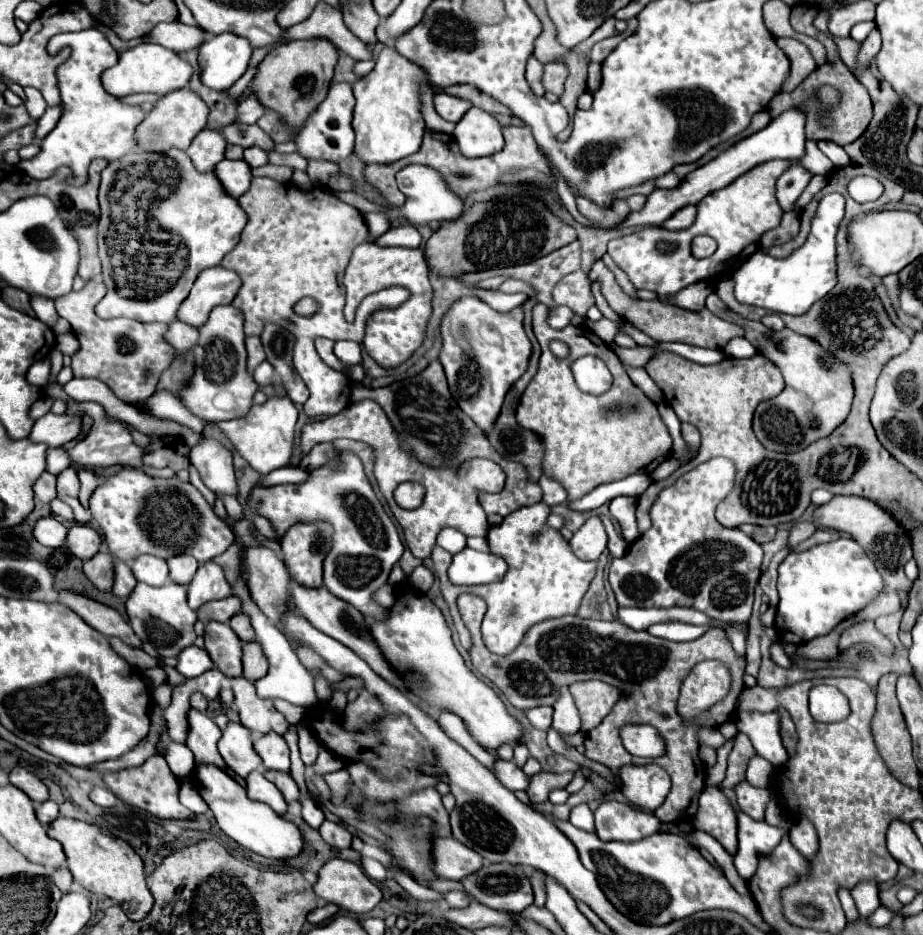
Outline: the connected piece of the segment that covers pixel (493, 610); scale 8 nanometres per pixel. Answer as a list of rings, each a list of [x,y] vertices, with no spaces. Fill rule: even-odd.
[[[540,501],[536,505],[516,509],[514,513],[504,517],[500,525],[490,527],[487,535],[490,552],[508,563],[508,571],[500,583],[476,587],[460,587],[450,583],[446,575],[450,567],[450,553],[444,551],[442,547],[434,547],[432,551],[434,573],[440,579],[442,595],[450,607],[452,617],[456,619],[456,631],[460,635],[460,643],[464,649],[470,649],[470,631],[464,627],[464,621],[456,607],[456,599],[462,593],[474,593],[486,599],[488,611],[482,623],[482,637],[486,647],[496,655],[510,655],[514,647],[522,641],[524,633],[536,623],[550,617],[576,615],[580,601],[596,575],[596,561],[578,559],[572,553],[570,543],[560,535],[560,531],[548,527],[546,523],[548,515],[550,507],[544,501]]]

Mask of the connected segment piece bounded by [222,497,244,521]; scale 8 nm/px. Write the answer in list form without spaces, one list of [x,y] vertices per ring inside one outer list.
[[[222,497],[222,501],[226,503],[226,507],[228,507],[228,515],[234,519],[234,521],[238,521],[238,519],[242,519],[242,505],[238,503],[238,499],[234,499],[234,497]]]

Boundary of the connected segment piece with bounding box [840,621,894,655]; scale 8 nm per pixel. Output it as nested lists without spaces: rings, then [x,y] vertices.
[[[860,621],[860,623],[852,625],[850,629],[846,629],[842,633],[842,637],[840,637],[840,649],[848,649],[854,643],[872,643],[882,653],[886,653],[886,655],[890,655],[894,651],[892,643],[882,633],[876,631],[874,621]]]

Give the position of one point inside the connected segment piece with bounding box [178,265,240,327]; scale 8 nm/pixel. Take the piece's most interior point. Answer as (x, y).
(217, 286)

